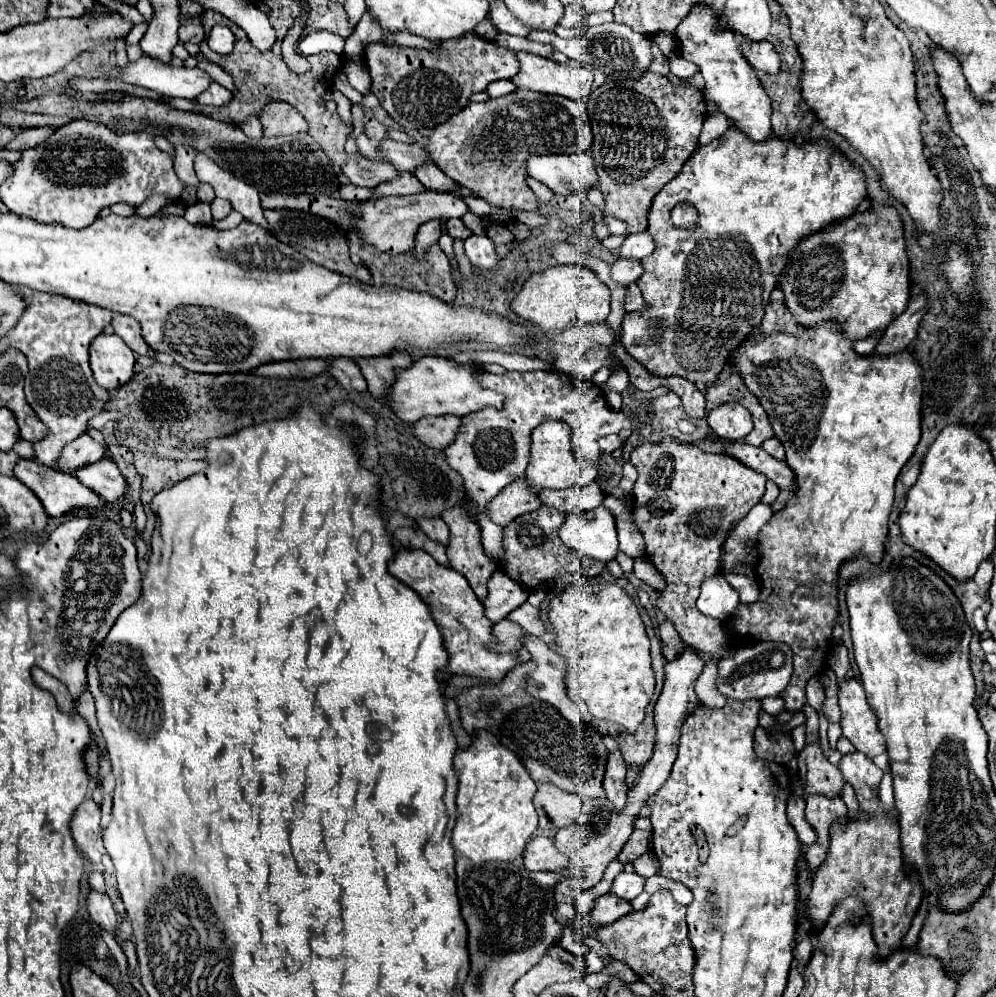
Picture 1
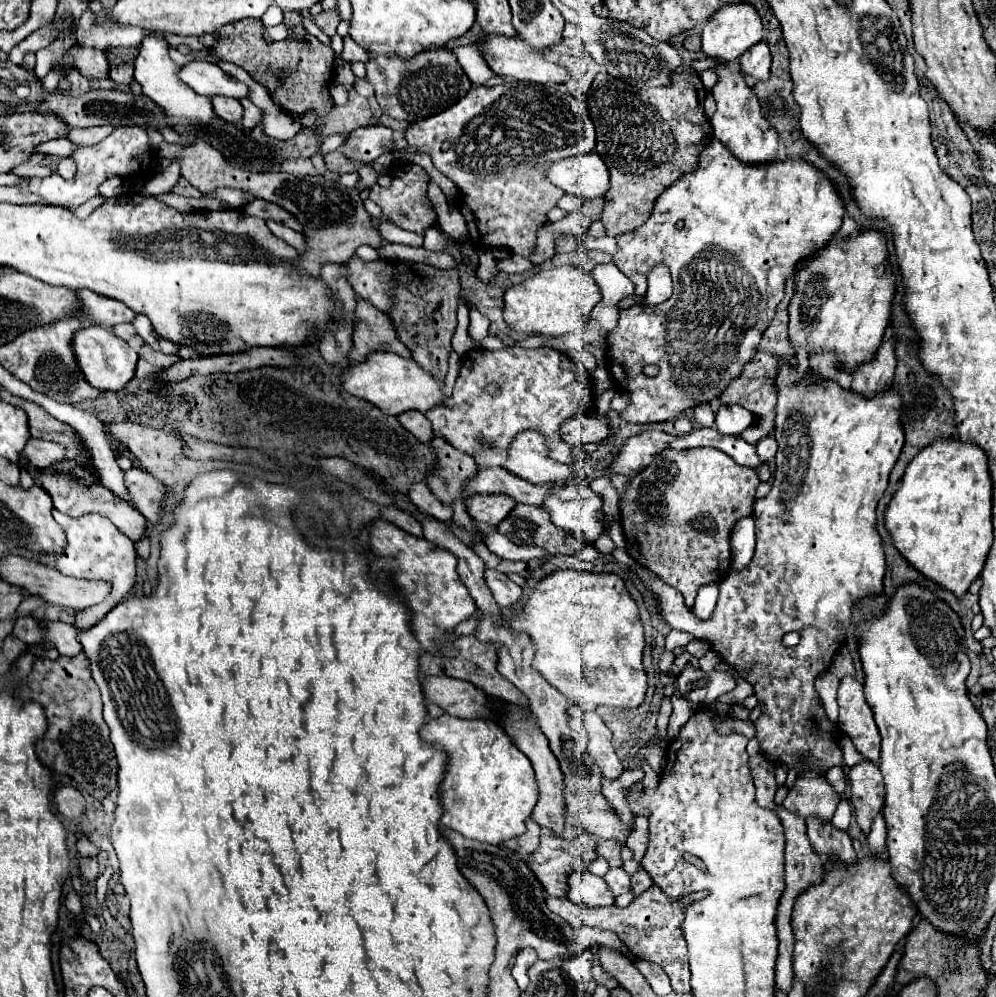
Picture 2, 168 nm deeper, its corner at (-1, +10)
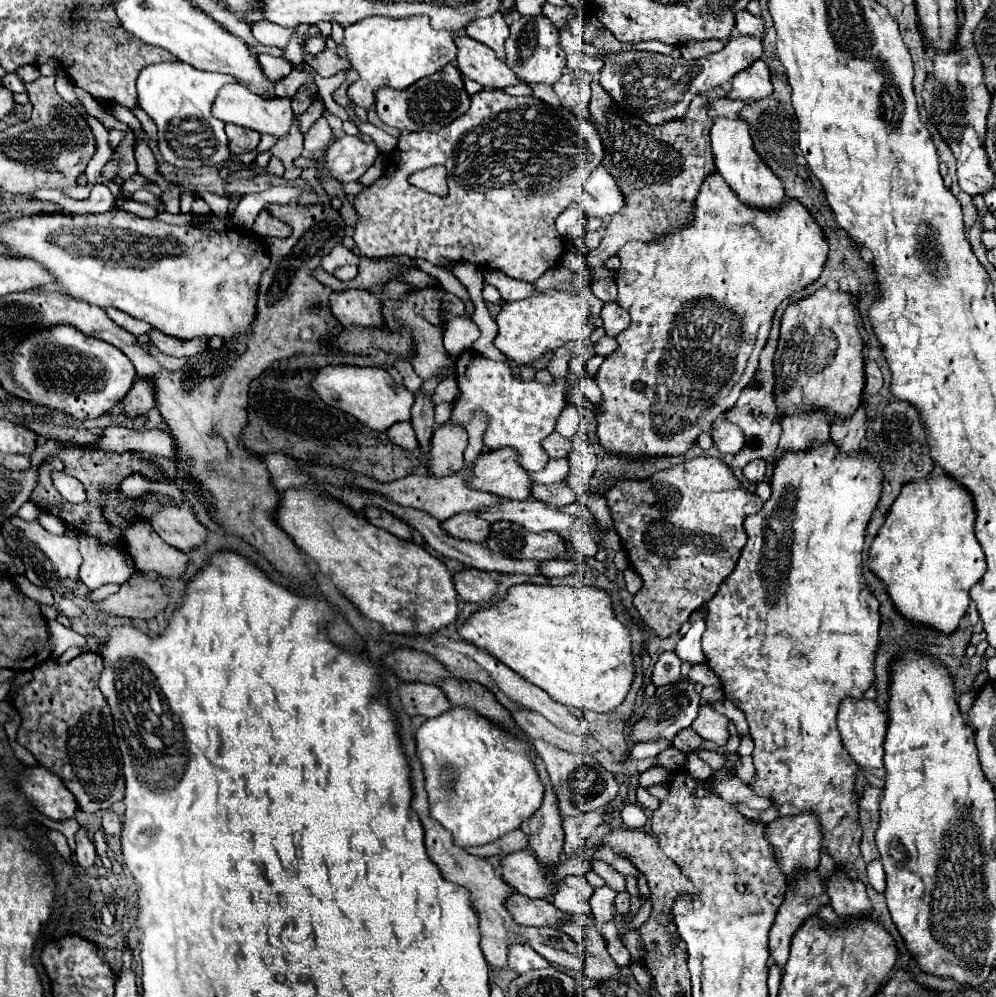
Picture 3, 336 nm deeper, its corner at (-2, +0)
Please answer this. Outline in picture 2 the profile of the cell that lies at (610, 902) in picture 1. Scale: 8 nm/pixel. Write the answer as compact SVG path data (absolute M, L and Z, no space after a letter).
M589 869L575 871L569 877L569 899L579 905L587 907L605 907L613 905L613 895L609 895L609 889L605 887L603 879L593 875Z

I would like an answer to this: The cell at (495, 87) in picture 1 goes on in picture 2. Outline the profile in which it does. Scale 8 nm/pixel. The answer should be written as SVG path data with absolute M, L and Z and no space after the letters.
M473 45L455 47L455 55L473 85L483 85L487 79L493 77L493 71L487 67L485 59L481 59L481 53L477 51L477 47L473 47Z

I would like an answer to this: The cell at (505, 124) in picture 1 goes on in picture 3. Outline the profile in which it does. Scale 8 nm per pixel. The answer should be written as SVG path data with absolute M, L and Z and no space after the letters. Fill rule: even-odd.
M480 91L476 95L472 95L472 103L470 103L470 109L454 119L454 123L442 127L440 131L436 133L428 133L428 131L416 131L416 133L402 133L400 139L398 139L400 147L394 149L390 161L388 161L388 167L384 171L384 175L372 183L368 189L364 189L362 193L356 195L354 199L354 209L358 211L360 215L360 221L356 225L356 231L354 231L354 241L356 245L360 247L360 253L364 255L370 255L370 257L390 257L390 255L408 255L408 257L420 257L420 259L426 259L434 265L442 265L444 261L468 261L468 263L476 263L480 267L490 267L490 269L500 269L504 271L506 275L514 277L514 279L520 279L520 281L536 281L542 273L546 273L550 267L558 265L560 257L563 256L565 251L565 245L562 238L556 230L555 221L556 217L574 201L572 193L558 193L558 187L576 187L576 185L582 185L586 181L586 177L590 175L590 171L594 167L600 165L602 161L602 141L598 137L598 131L592 123L586 123L582 119L578 119L572 111L560 107L560 105L548 105L544 103L542 99L536 99L532 95L526 95L526 97L512 97L512 95L506 95L504 91ZM434 165L444 165L446 171L448 171L448 195L446 197L438 197L438 195L432 195L424 189L418 189L414 185L408 183L408 177L420 169L428 169L428 167L434 167Z

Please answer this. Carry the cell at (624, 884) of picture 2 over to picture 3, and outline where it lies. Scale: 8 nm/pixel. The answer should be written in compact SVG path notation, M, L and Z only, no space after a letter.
M608 885L594 889L590 905L592 905L592 915L596 917L598 923L606 923L616 915L614 899L616 899L616 891L610 889Z

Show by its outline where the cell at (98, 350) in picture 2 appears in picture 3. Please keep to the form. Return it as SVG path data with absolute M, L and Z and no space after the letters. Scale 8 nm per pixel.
M58 325L56 329L34 333L26 341L22 341L22 345L14 349L12 375L18 381L20 391L26 393L26 399L48 405L52 409L60 409L80 421L108 413L126 397L136 381L136 369L132 361L120 353L120 349L112 347L110 343L86 337L70 325Z

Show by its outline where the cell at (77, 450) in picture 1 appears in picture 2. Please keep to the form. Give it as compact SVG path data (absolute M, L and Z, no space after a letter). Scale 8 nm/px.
M29 439L27 445L23 447L23 457L27 457L29 465L35 469L43 469L51 463L63 461L63 451L61 447L57 447L57 443L49 443L49 441L41 441L41 439Z

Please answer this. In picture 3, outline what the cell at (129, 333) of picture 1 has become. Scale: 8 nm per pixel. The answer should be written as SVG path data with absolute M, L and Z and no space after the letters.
M156 329L148 333L148 339L152 345L156 345L162 353L172 355L172 357L184 357L190 359L206 349L206 339L190 339L190 341L180 341L174 337L168 337Z

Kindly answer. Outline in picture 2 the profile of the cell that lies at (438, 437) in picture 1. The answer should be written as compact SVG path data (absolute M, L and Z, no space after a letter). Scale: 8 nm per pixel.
M409 411L409 413L403 413L397 417L401 427L405 427L411 435L415 435L419 441L423 443L429 443L433 439L433 427L431 423L425 419L423 413L419 411Z

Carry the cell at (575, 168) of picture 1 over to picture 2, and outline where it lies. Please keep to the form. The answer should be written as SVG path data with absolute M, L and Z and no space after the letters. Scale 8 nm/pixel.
M597 153L563 159L547 171L549 181L581 199L597 199L609 191L609 169Z

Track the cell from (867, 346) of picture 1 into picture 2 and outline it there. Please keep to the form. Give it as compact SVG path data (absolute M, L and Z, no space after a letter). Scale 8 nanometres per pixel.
M821 353L813 356L807 367L807 377L805 383L815 383L815 381L834 381L844 389L849 389L853 376L846 373L840 367L835 367L837 361L829 353Z

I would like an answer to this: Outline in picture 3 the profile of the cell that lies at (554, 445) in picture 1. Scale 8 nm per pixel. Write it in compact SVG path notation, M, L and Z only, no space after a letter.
M500 449L482 453L476 459L470 485L506 499L528 499L532 497L534 483L528 471L516 461L514 449Z

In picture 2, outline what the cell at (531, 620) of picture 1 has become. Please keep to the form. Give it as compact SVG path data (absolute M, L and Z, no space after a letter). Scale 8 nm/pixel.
M485 569L485 583L487 583L491 595L495 597L497 605L501 609L517 603L521 599L521 595L523 595L523 589L519 585L509 581L507 575L503 575L499 571L493 571L493 569Z

